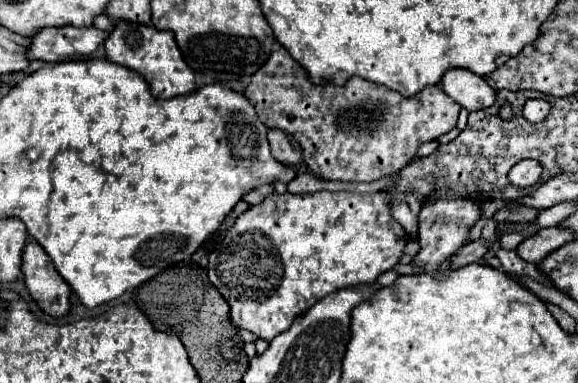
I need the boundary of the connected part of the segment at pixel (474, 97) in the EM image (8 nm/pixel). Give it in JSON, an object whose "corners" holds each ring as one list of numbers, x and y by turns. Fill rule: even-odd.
{"corners":[[450,69,440,81,442,89,464,109,480,111,494,103,494,89,468,69]]}

